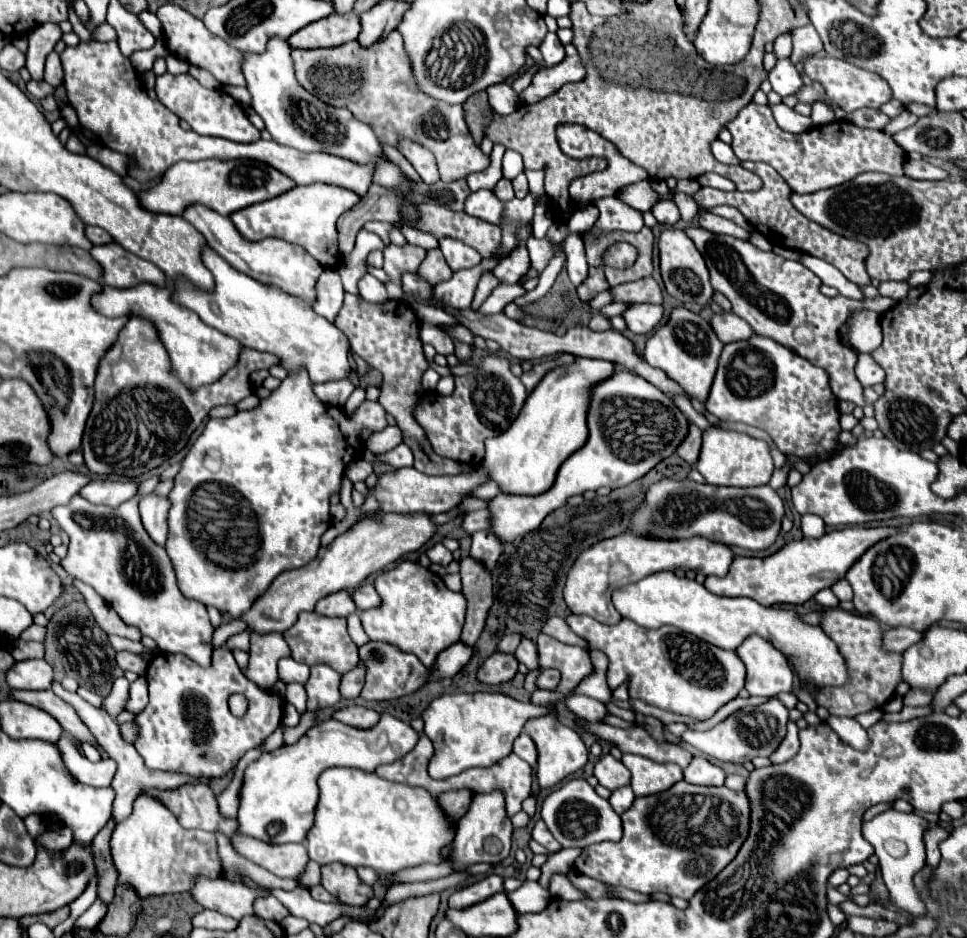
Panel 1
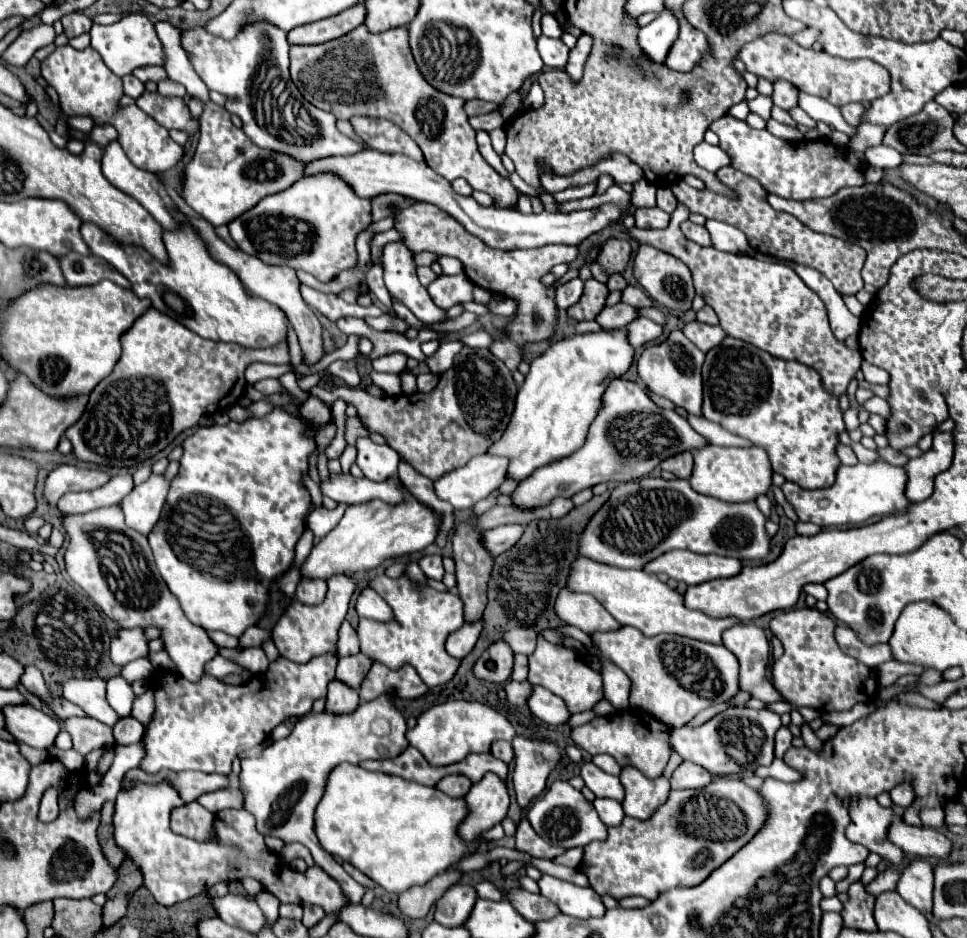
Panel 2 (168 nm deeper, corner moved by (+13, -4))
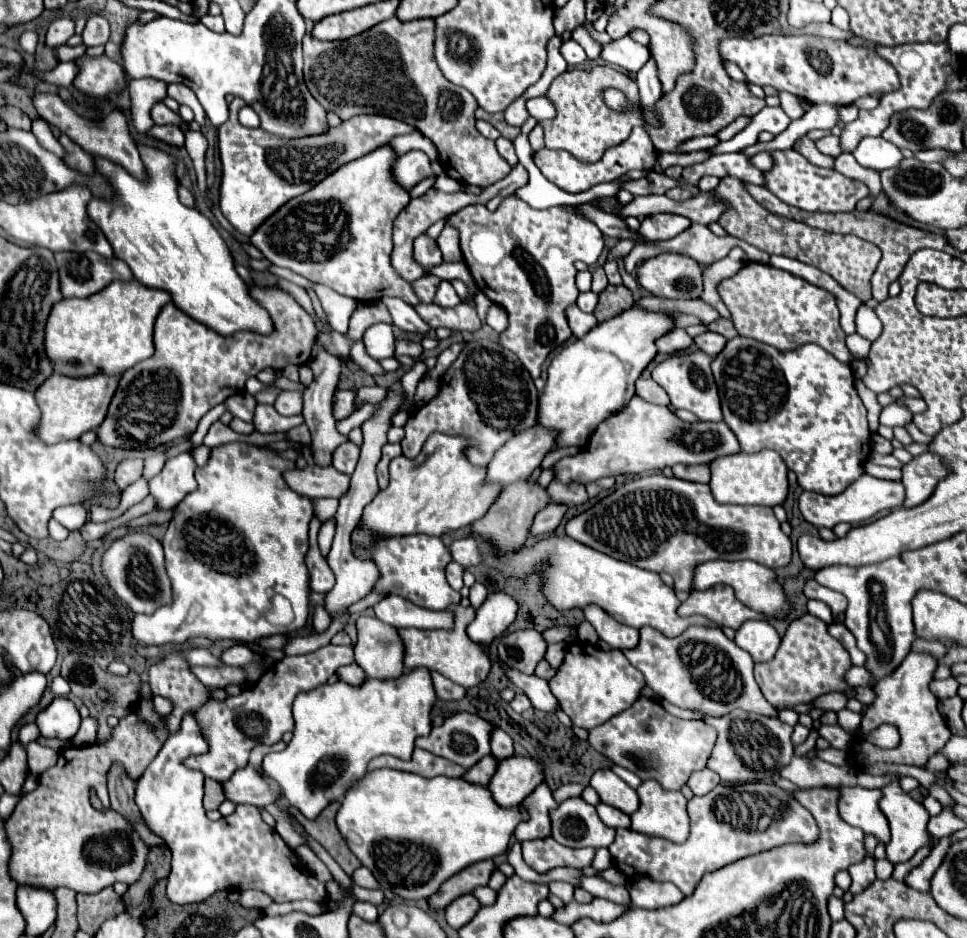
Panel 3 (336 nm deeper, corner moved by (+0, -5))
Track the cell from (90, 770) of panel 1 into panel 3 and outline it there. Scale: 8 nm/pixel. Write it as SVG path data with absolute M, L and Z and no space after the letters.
M89 716L81 722L81 728L79 732L71 738L71 744L73 746L88 746L96 743L97 737L97 720Z

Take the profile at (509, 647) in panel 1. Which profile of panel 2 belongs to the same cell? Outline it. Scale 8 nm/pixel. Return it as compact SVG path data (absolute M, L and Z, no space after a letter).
M512 629L504 635L510 647L514 647L514 653L524 653L524 655L530 655L536 649L536 637L538 633L528 629Z

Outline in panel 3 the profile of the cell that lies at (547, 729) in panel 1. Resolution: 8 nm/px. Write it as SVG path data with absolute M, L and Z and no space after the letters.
M545 780L521 802L523 810L527 812L527 820L523 820L515 828L515 836L519 842L533 840L533 838L545 838L549 836L549 810L557 808L557 802L553 798L551 788L545 784Z

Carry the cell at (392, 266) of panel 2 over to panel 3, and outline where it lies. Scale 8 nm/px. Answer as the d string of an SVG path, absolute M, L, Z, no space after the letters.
M425 234L417 236L417 240L415 240L413 258L419 266L423 266L423 270L431 270L433 266L439 266L443 262L441 260L441 250L437 248L437 242L431 240Z

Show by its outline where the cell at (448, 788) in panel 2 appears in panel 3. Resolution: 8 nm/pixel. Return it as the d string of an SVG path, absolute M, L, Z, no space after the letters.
M487 756L485 760L479 760L473 768L469 768L463 778L471 784L477 784L477 786L487 786L491 776L495 774L495 768L497 768L497 758L495 756Z

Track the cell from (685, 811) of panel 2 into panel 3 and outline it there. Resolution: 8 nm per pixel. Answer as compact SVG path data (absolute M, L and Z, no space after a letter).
M765 782L735 784L731 788L719 784L705 796L693 796L689 800L689 818L691 834L683 844L641 834L631 828L617 828L609 852L627 880L635 882L635 878L647 876L655 882L673 882L685 896L689 896L709 872L787 842L813 842L819 834L811 812L797 804L791 792Z

